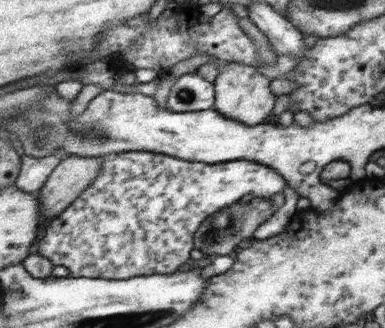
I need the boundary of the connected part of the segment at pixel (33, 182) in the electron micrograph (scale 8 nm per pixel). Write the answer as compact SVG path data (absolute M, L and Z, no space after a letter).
M58 152L58 154L46 158L25 154L23 156L23 170L16 184L22 190L37 194L45 187L45 184L65 159L66 154L64 152Z

